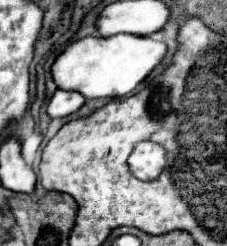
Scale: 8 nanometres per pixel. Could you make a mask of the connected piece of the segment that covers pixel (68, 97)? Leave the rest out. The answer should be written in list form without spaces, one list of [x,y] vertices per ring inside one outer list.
[[[57,89],[51,99],[45,105],[45,113],[49,117],[67,117],[71,113],[75,113],[81,105],[85,103],[83,95],[77,95],[75,91],[61,91]]]

